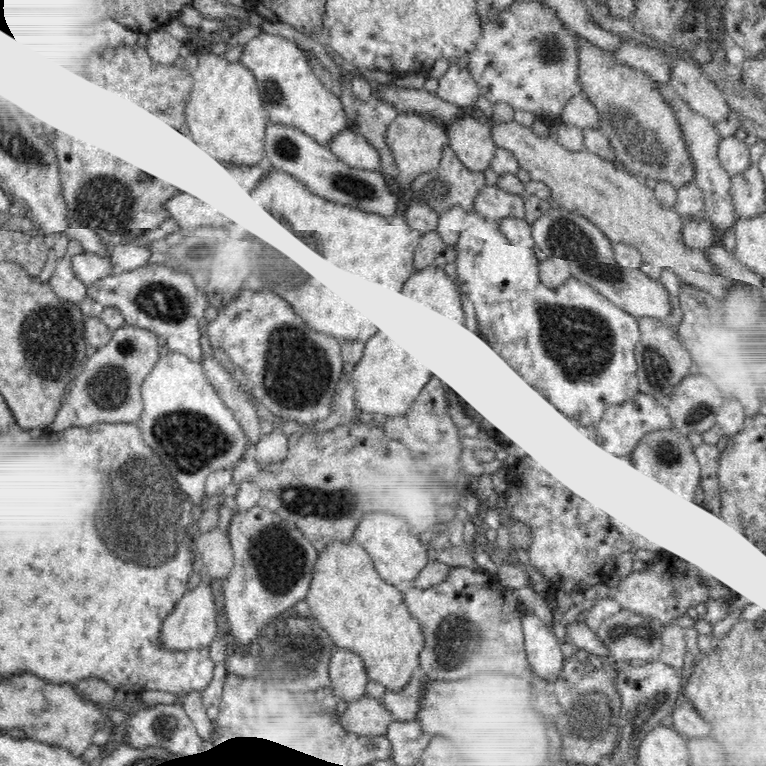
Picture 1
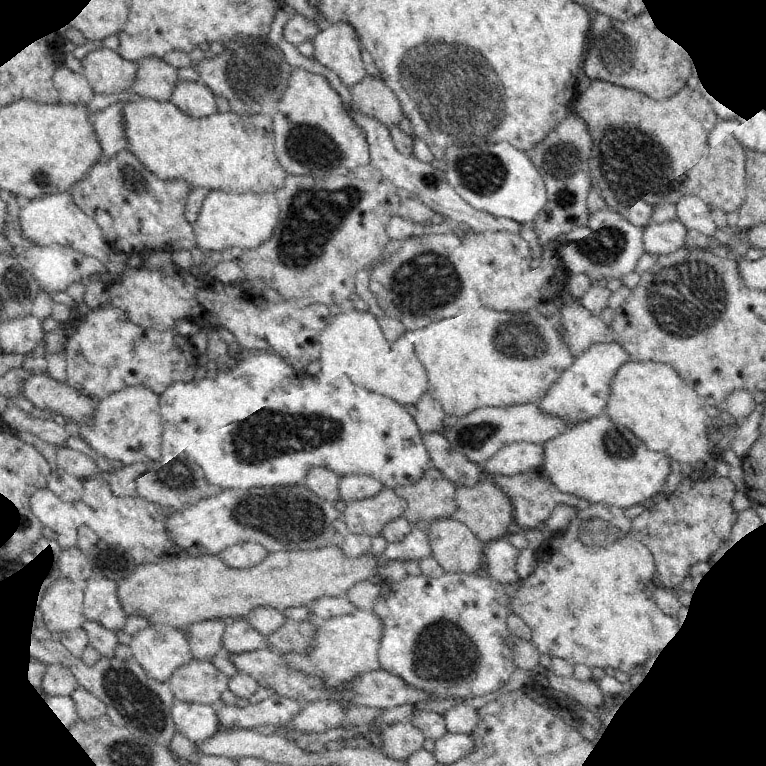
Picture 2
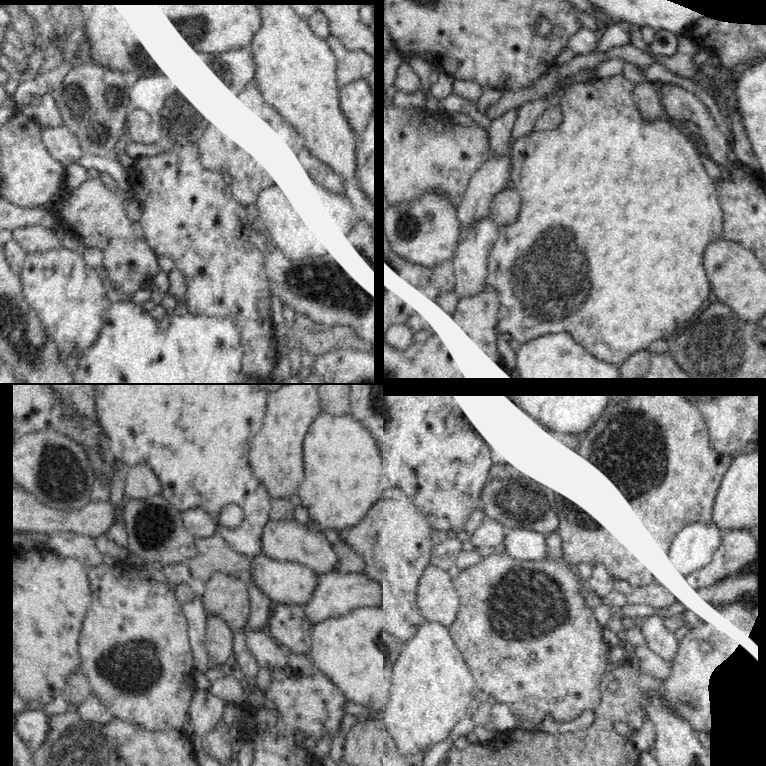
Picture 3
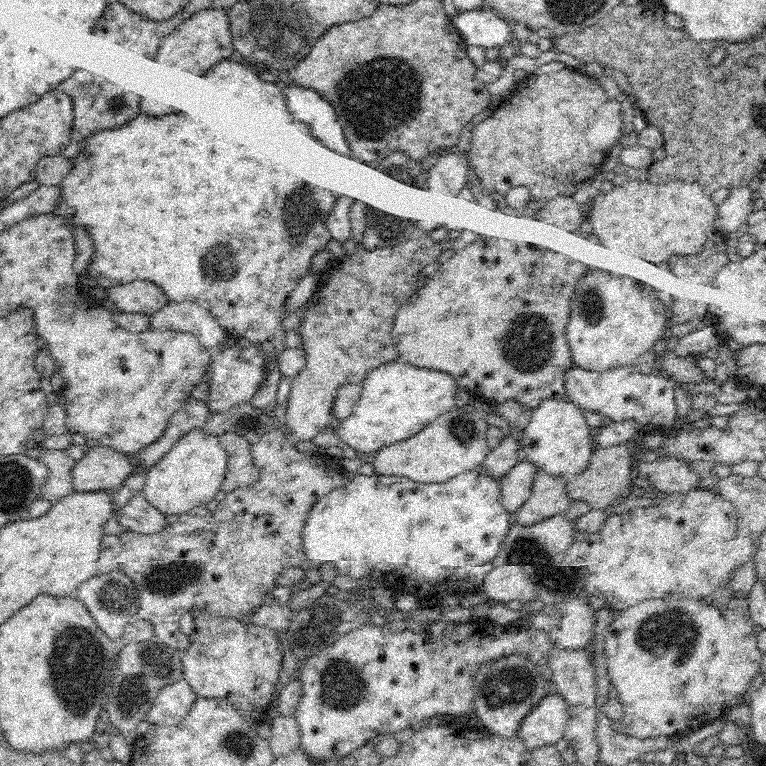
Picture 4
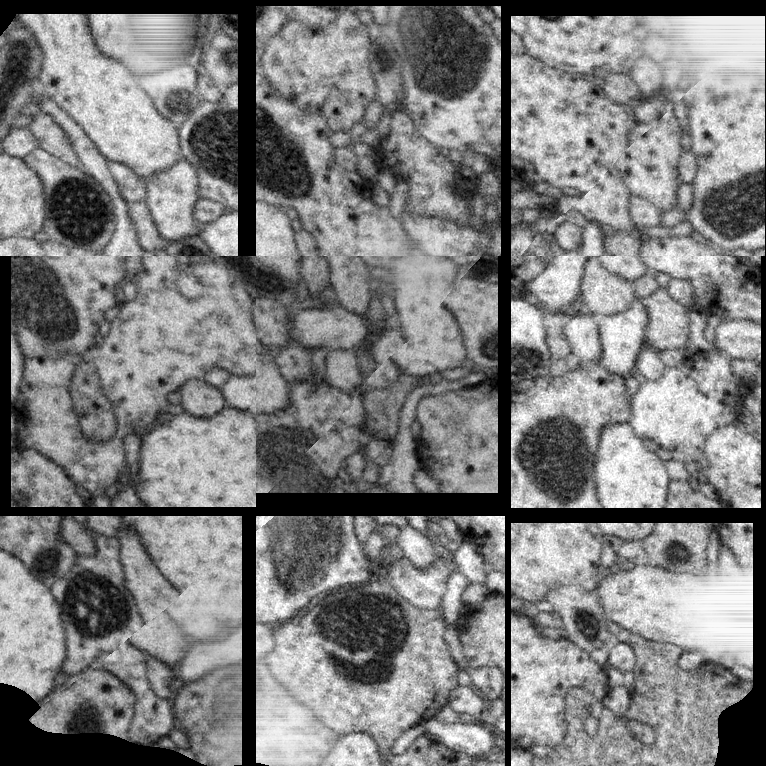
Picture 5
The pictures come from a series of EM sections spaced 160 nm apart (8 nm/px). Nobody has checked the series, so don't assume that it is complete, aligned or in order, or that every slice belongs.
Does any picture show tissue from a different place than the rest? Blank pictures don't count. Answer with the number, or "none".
none

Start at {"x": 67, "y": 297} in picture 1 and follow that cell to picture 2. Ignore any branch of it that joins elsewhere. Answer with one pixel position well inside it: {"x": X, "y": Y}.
{"x": 691, "y": 211}

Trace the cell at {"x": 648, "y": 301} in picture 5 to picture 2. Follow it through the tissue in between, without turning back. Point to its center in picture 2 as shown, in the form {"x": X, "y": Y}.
{"x": 486, "y": 510}

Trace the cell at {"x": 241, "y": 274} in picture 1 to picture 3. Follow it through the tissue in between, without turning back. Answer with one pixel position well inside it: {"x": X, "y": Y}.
{"x": 437, "y": 597}

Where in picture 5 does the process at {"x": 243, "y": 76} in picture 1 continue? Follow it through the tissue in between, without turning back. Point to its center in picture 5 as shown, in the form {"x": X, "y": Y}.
{"x": 655, "y": 603}

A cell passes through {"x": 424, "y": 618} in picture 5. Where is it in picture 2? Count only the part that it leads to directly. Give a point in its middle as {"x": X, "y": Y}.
{"x": 647, "y": 155}

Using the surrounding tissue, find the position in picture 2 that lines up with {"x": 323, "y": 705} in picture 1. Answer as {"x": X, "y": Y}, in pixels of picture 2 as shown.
{"x": 196, "y": 48}

